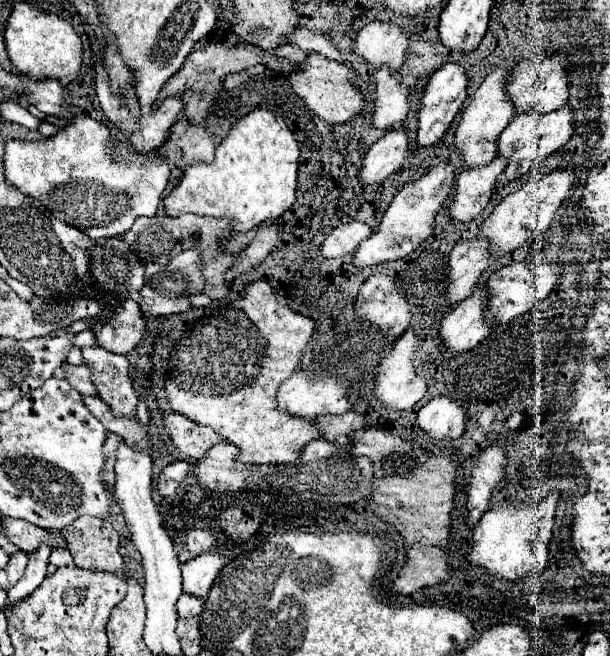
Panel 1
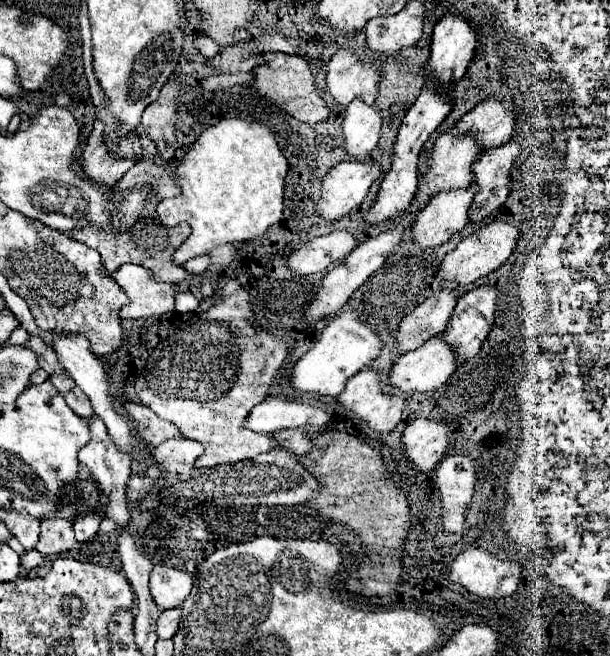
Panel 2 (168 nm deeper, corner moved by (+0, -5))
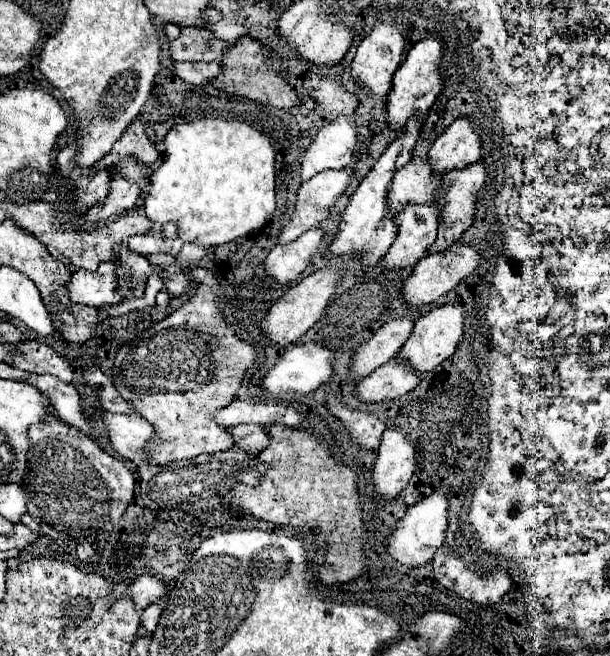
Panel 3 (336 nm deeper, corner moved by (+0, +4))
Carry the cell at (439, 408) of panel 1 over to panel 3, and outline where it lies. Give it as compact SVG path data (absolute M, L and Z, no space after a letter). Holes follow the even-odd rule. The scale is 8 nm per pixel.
M389 428L383 432L379 456L373 472L373 494L381 500L391 500L411 480L417 470L417 450L403 428Z

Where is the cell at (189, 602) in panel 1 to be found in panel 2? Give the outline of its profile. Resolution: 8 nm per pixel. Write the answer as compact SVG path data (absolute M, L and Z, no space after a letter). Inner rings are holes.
M179 609L163 611L157 619L157 637L159 639L171 639L177 631L177 623L179 623Z

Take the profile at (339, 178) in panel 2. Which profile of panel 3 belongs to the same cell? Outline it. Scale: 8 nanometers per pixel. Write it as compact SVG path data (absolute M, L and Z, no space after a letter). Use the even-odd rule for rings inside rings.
M323 170L301 184L297 202L295 202L295 214L291 222L281 230L279 242L291 242L299 238L299 234L319 226L323 220L327 220L331 208L335 202L345 194L347 182L351 180L351 170Z

